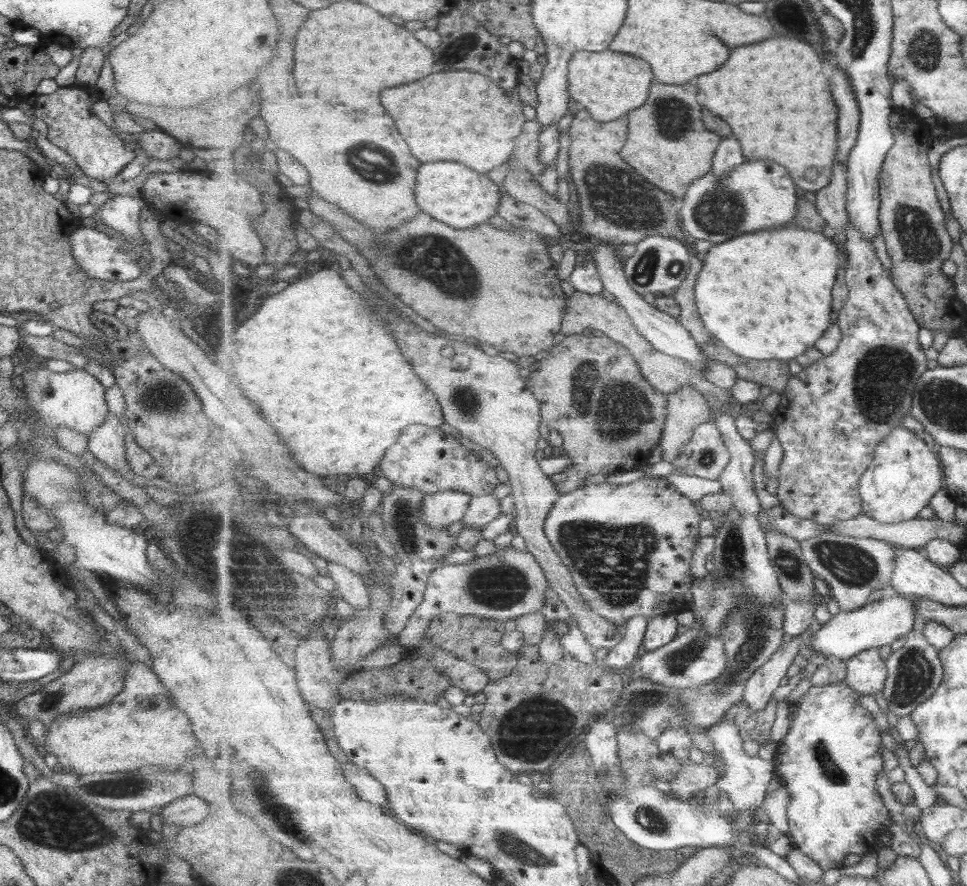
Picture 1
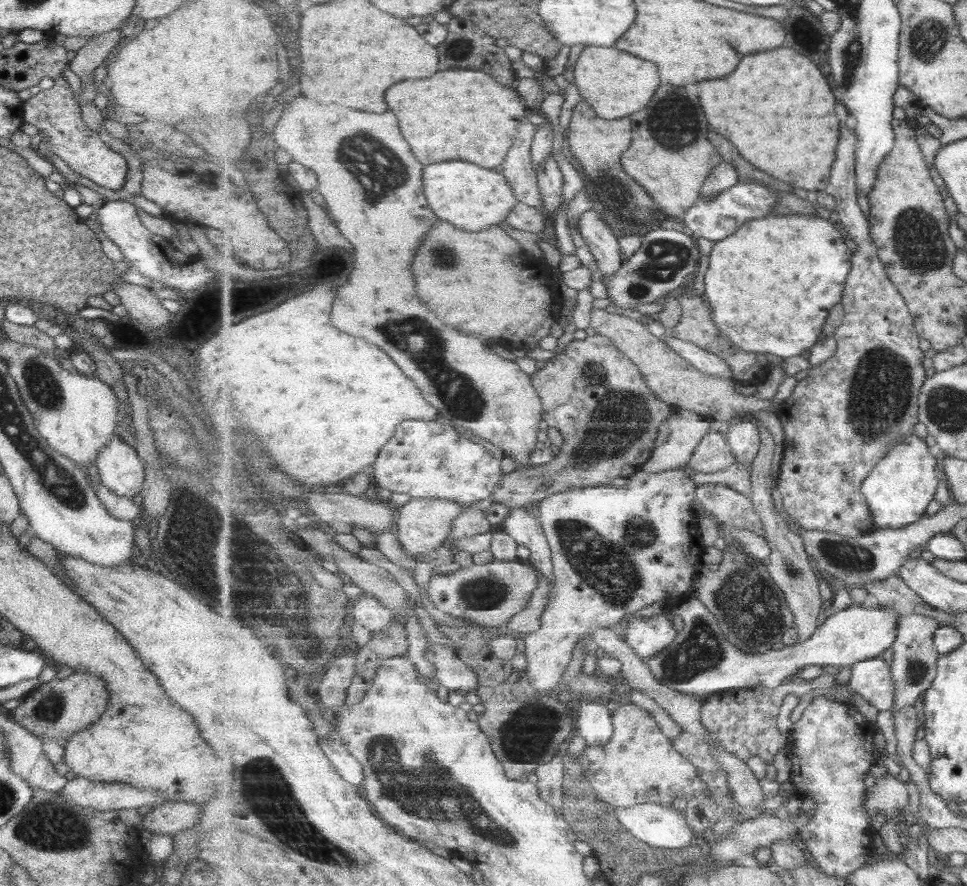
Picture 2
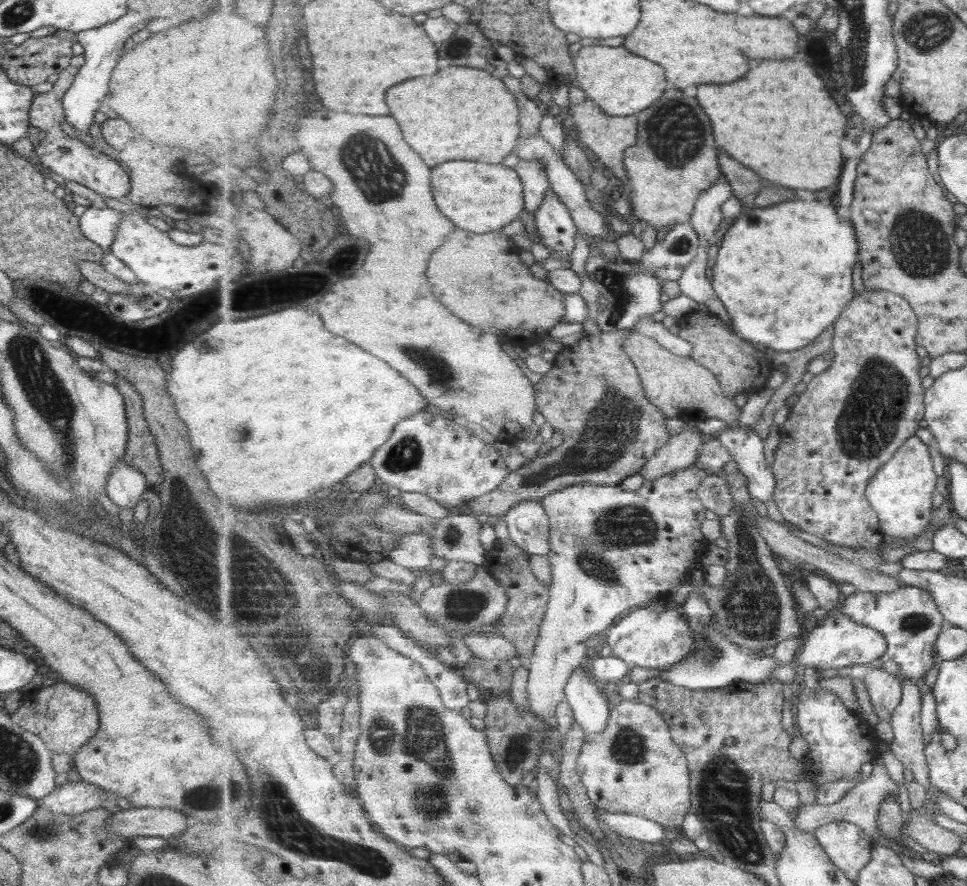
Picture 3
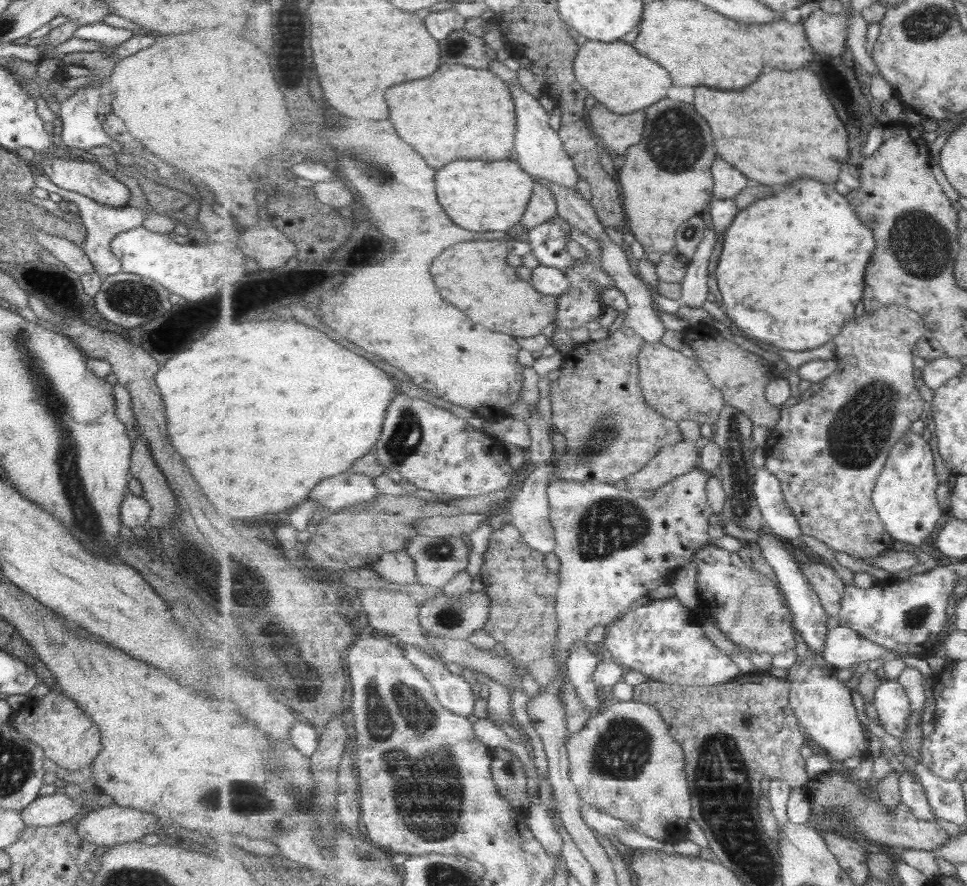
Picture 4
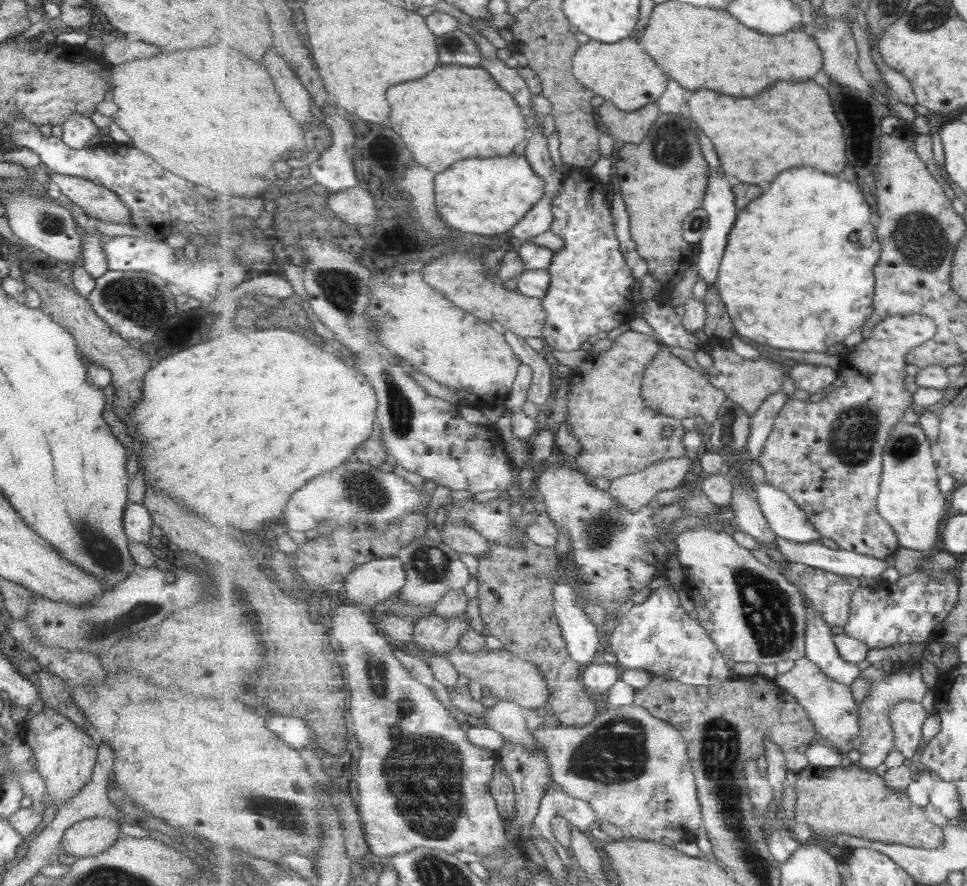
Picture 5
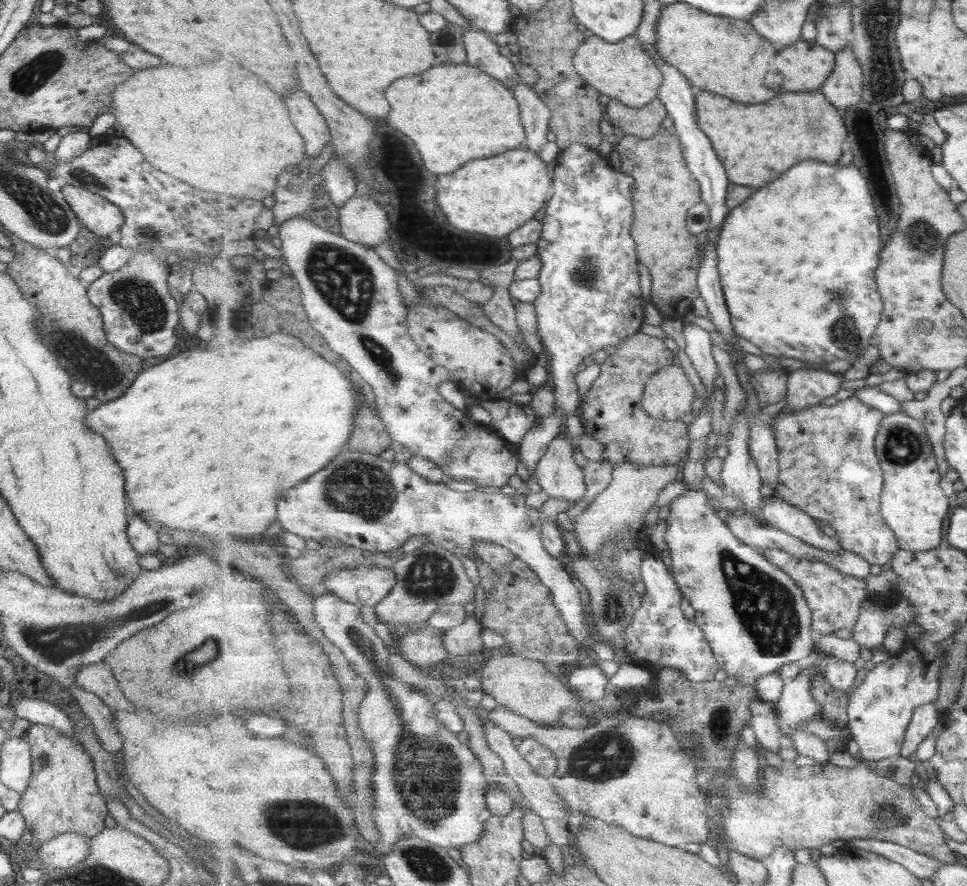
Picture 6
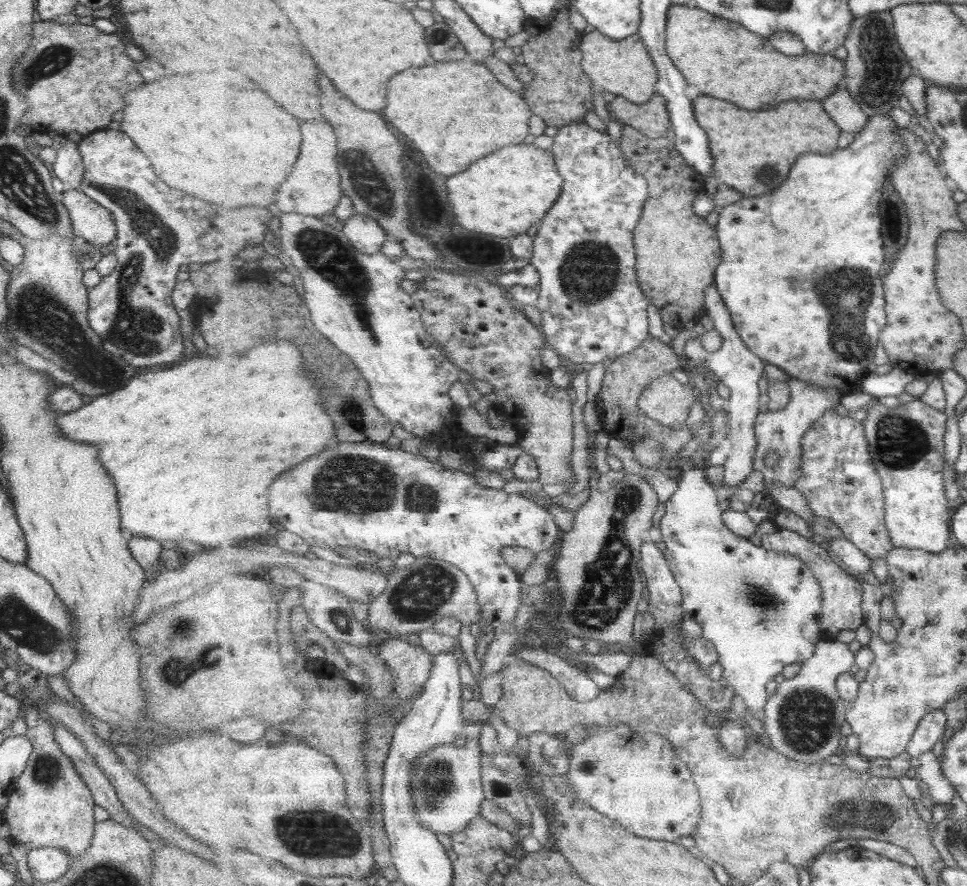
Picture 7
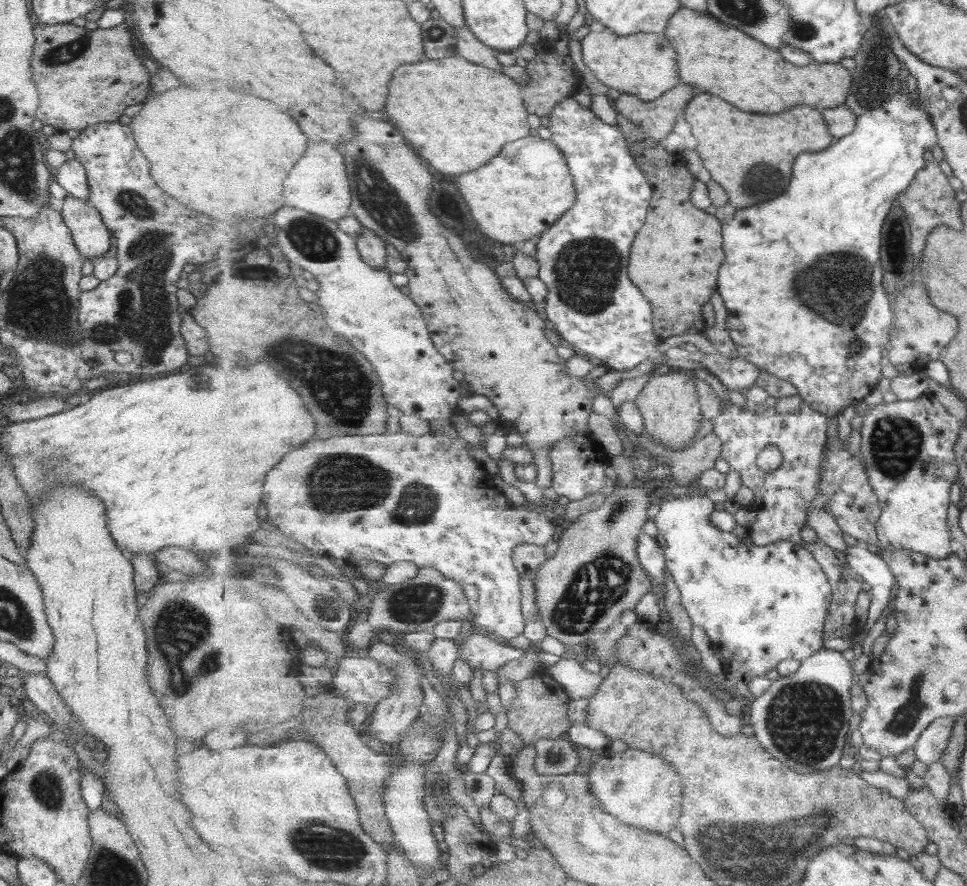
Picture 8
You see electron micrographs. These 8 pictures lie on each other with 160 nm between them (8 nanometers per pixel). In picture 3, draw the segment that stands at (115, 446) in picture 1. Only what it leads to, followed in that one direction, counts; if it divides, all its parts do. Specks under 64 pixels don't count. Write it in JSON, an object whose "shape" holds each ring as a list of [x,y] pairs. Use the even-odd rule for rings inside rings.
{"shape":[[[122,461],[114,466],[103,490],[107,498],[123,510],[123,508],[133,508],[139,502],[141,494],[147,490],[145,482],[141,472]]]}

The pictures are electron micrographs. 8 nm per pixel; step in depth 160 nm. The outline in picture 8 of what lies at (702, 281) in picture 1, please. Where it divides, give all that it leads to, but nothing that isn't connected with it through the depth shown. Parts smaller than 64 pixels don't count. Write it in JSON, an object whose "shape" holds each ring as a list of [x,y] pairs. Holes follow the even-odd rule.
{"shape":[[[898,90],[881,105],[881,108],[874,108],[864,115],[859,115],[856,129],[851,134],[836,140],[825,150],[811,152],[811,156],[809,152],[801,154],[799,160],[795,162],[793,182],[783,196],[769,200],[765,204],[753,206],[753,208],[735,208],[734,210],[727,208],[723,216],[722,233],[726,262],[719,273],[718,291],[724,298],[728,310],[727,328],[731,338],[735,341],[738,355],[758,366],[761,371],[765,370],[783,380],[792,382],[798,388],[798,394],[825,417],[836,417],[837,414],[843,412],[844,408],[849,408],[862,401],[875,390],[883,376],[884,365],[881,364],[881,360],[886,356],[890,346],[891,329],[894,326],[896,315],[884,284],[881,284],[883,282],[883,264],[881,264],[883,224],[885,224],[885,218],[889,216],[893,200],[902,195],[914,182],[918,172],[926,167],[926,152],[933,146],[939,146],[938,132],[921,96],[918,92]]]}

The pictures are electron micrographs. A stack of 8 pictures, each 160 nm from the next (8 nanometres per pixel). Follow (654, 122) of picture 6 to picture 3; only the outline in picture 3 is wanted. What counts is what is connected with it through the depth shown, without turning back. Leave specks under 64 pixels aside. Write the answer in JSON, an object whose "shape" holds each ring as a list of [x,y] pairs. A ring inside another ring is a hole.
{"shape":[[[586,98],[582,103],[571,104],[569,114],[575,122],[579,142],[585,148],[589,148],[616,178],[629,184],[630,180],[624,159],[627,148],[637,144],[638,115],[608,115],[593,99],[589,98]]]}

